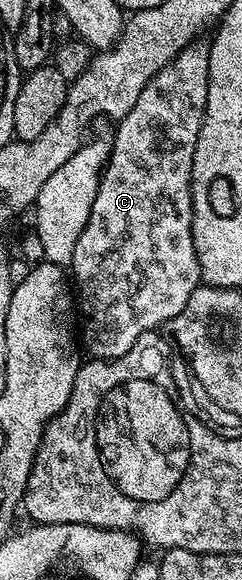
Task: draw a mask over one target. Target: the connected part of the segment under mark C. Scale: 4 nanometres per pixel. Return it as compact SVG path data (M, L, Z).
M203 38L178 52L141 90L141 98L133 102L133 110L118 121L119 129L113 132L111 156L103 167L89 222L77 238L69 265L81 317L81 344L85 352L87 347L88 357L115 360L125 354L141 334L162 329L169 318L177 318L185 310L189 294L200 287L199 251L193 246L191 175L193 150L209 98L210 53L211 45Z

